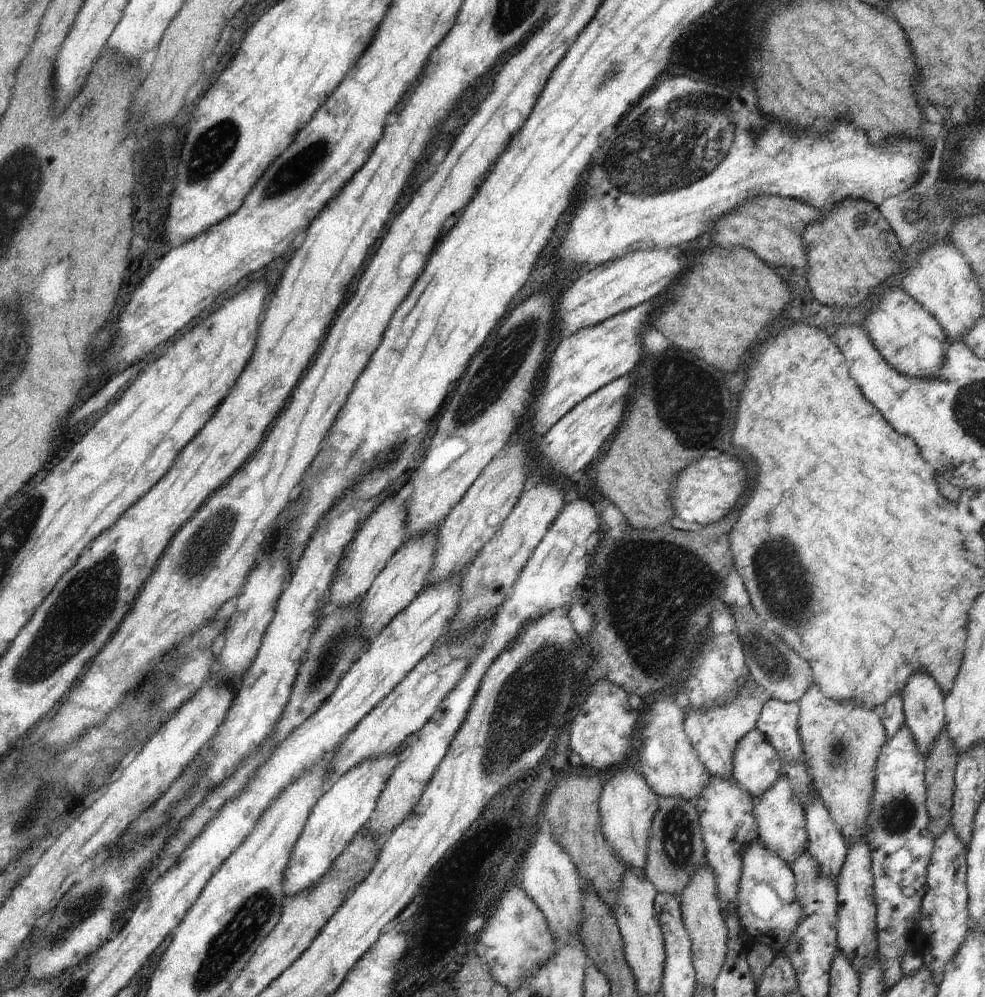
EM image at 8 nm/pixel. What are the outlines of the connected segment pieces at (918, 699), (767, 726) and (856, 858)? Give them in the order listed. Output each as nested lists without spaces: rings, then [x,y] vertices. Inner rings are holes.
[[[917,670],[907,678],[900,697],[904,725],[919,752],[927,756],[939,732],[945,728],[941,688],[929,674]]]
[[[770,699],[763,705],[758,715],[756,729],[766,736],[766,740],[775,749],[783,764],[805,763],[797,736],[798,712],[797,703]]]
[[[855,840],[846,845],[847,854],[843,866],[837,874],[836,902],[837,926],[836,948],[849,958],[857,976],[865,960],[876,953],[875,938],[875,896],[873,896],[873,876],[870,868],[869,847],[864,840]]]

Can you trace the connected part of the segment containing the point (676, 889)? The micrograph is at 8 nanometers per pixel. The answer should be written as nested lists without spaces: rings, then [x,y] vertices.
[[[659,797],[659,812],[655,815],[651,828],[649,852],[645,871],[659,893],[672,894],[681,898],[683,890],[689,886],[695,868],[706,866],[706,848],[702,842],[702,827],[698,822],[698,812],[694,803],[685,798]]]

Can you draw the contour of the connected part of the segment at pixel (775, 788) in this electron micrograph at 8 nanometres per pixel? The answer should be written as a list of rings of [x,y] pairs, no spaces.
[[[781,776],[776,778],[775,784],[769,790],[765,790],[761,796],[753,799],[753,804],[755,822],[758,826],[757,839],[761,842],[759,846],[761,848],[765,846],[773,854],[777,854],[791,868],[793,860],[806,851],[807,836],[802,806],[793,796],[787,778]]]

